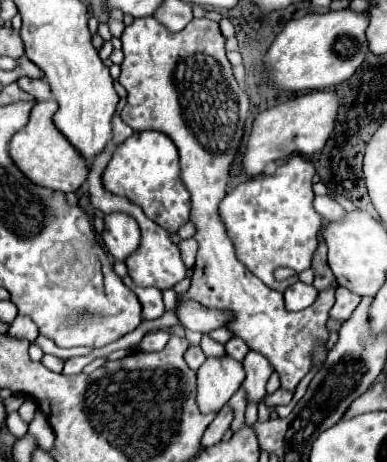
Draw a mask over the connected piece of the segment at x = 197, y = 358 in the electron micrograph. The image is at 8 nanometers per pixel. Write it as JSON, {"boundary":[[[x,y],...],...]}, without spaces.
{"boundary":[[[191,345],[191,347],[187,349],[187,353],[185,353],[185,361],[187,361],[187,365],[189,365],[193,371],[197,371],[197,369],[205,363],[205,359],[207,359],[207,357],[205,357],[205,353],[201,351],[201,347],[193,347],[193,345]]]}

